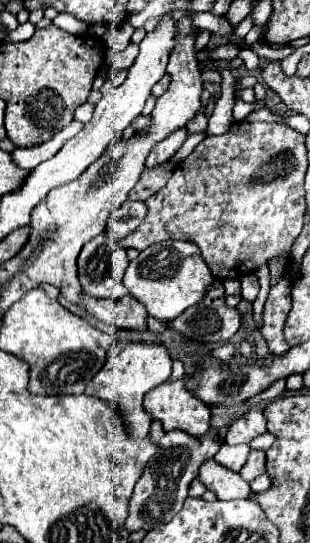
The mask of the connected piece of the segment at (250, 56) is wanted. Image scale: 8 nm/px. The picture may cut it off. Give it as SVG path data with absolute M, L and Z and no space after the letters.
M241 48L238 57L242 59L245 67L249 71L257 71L257 69L260 69L259 57L253 50Z

